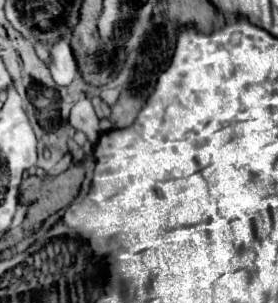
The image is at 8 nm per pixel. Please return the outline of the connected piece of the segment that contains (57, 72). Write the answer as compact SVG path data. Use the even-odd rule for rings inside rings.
M59 39L49 45L49 69L57 85L69 85L77 75L77 63L73 59L71 47L65 39Z

